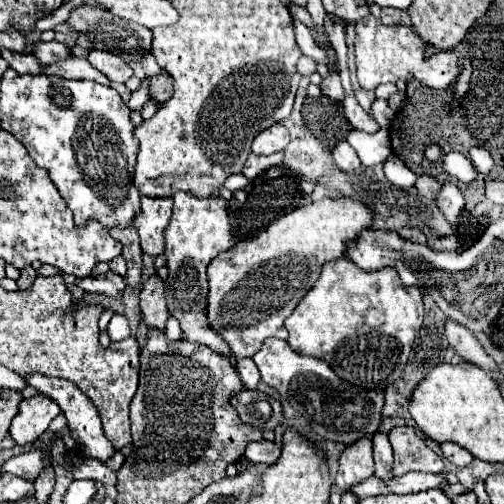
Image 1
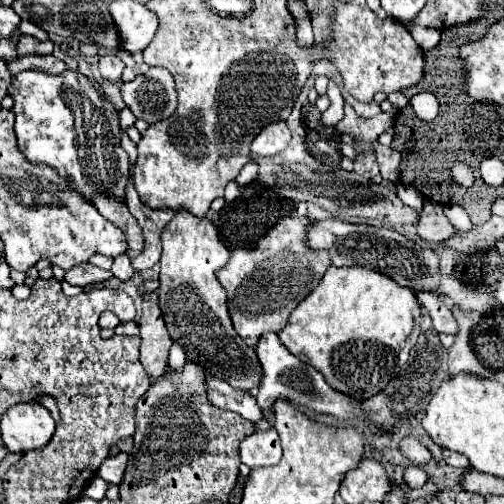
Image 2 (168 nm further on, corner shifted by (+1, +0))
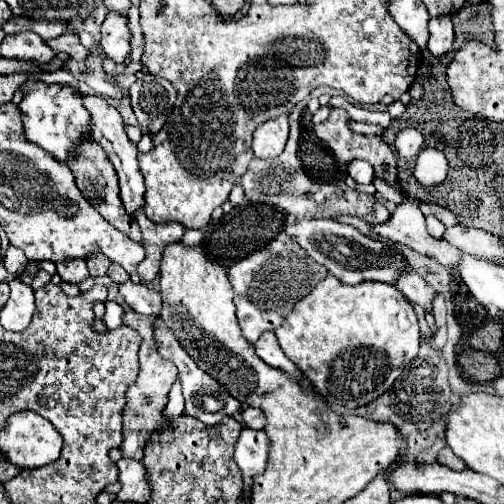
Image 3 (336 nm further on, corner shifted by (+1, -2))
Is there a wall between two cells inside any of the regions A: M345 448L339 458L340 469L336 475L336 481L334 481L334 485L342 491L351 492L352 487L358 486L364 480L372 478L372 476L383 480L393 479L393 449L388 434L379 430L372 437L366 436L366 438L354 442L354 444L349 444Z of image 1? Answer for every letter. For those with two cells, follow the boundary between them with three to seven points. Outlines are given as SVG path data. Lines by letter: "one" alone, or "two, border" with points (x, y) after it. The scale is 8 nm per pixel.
A: two, border (372, 437), (372, 457), (375, 475)

